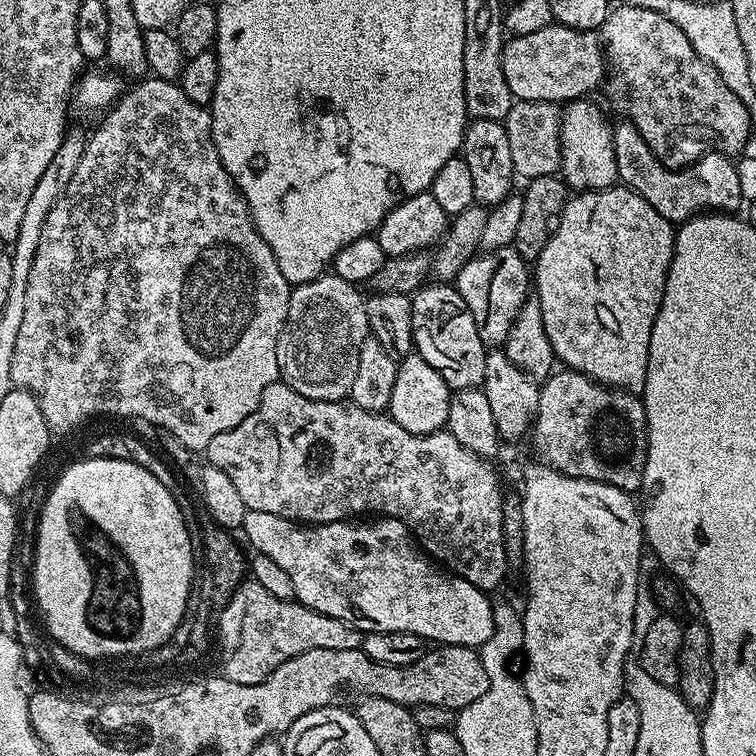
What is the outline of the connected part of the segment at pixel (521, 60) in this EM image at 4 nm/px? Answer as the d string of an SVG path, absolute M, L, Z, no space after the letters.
M553 23L546 26L546 30L537 30L535 34L522 34L521 36L513 36L504 45L504 53L502 54L502 70L506 74L506 86L510 86L513 97L516 100L533 100L534 102L546 102L563 106L570 100L583 100L593 95L595 88L599 89L606 79L606 65L604 63L604 46L600 42L600 37L596 32L579 32L573 28L567 28L564 24Z

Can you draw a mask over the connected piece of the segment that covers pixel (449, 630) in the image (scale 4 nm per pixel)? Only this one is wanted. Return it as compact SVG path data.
M248 512L244 519L242 536L245 541L256 547L255 551L261 556L271 558L290 574L290 582L294 582L296 591L296 600L305 604L308 608L318 610L322 614L330 614L330 618L342 618L346 623L353 624L355 628L360 629L361 633L365 632L413 632L418 634L426 642L431 642L436 646L462 646L473 650L483 649L490 634L494 634L494 610L492 609L493 601L489 593L484 592L478 586L466 582L461 576L454 576L447 570L441 570L425 553L421 545L417 543L411 532L401 520L391 518L372 518L369 524L360 524L364 522L349 522L348 520L339 520L333 524L313 524L311 526L299 523L295 520L287 520L278 514L262 514L261 512Z

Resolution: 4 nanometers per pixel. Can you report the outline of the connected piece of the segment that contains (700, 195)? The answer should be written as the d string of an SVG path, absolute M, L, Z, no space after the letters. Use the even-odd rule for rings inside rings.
M617 123L612 129L612 137L619 183L646 198L646 202L650 202L650 206L654 206L654 210L658 210L658 214L672 225L685 224L693 216L701 214L736 214L741 211L745 203L744 184L740 181L739 170L732 165L735 164L733 157L713 150L705 152L696 163L686 168L668 168L656 159L642 134L638 134L632 124Z

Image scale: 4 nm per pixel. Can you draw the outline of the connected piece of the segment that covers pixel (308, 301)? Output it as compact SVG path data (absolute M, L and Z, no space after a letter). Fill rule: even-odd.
M334 274L316 276L289 291L286 322L278 338L278 366L280 380L298 394L311 400L343 400L351 393L354 374L358 374L358 354L362 350L362 342L370 336L364 305L366 296L360 292L363 291L357 285Z

